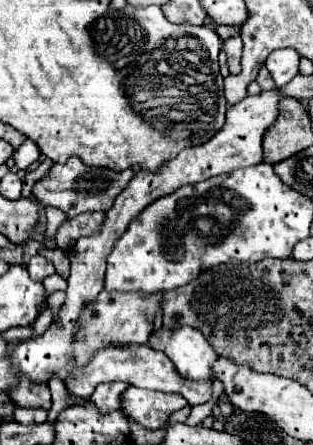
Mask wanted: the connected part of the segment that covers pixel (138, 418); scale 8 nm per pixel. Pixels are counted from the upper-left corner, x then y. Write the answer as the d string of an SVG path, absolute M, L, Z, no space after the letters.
M128 387L122 397L122 411L128 419L140 423L146 429L160 429L168 417L184 407L184 397L162 393L162 391L150 391L150 389L138 389Z

